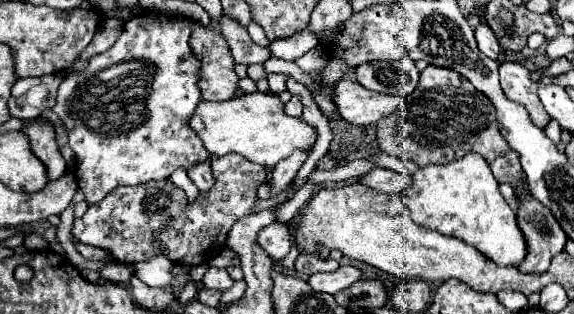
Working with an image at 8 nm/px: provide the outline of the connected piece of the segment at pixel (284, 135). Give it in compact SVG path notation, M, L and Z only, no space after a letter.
M254 92L242 98L230 98L226 102L202 100L194 116L190 118L190 126L212 156L236 152L266 168L274 168L280 160L284 160L298 148L304 152L310 150L318 138L314 126L306 124L302 118L288 116L284 112L282 100L270 92Z

